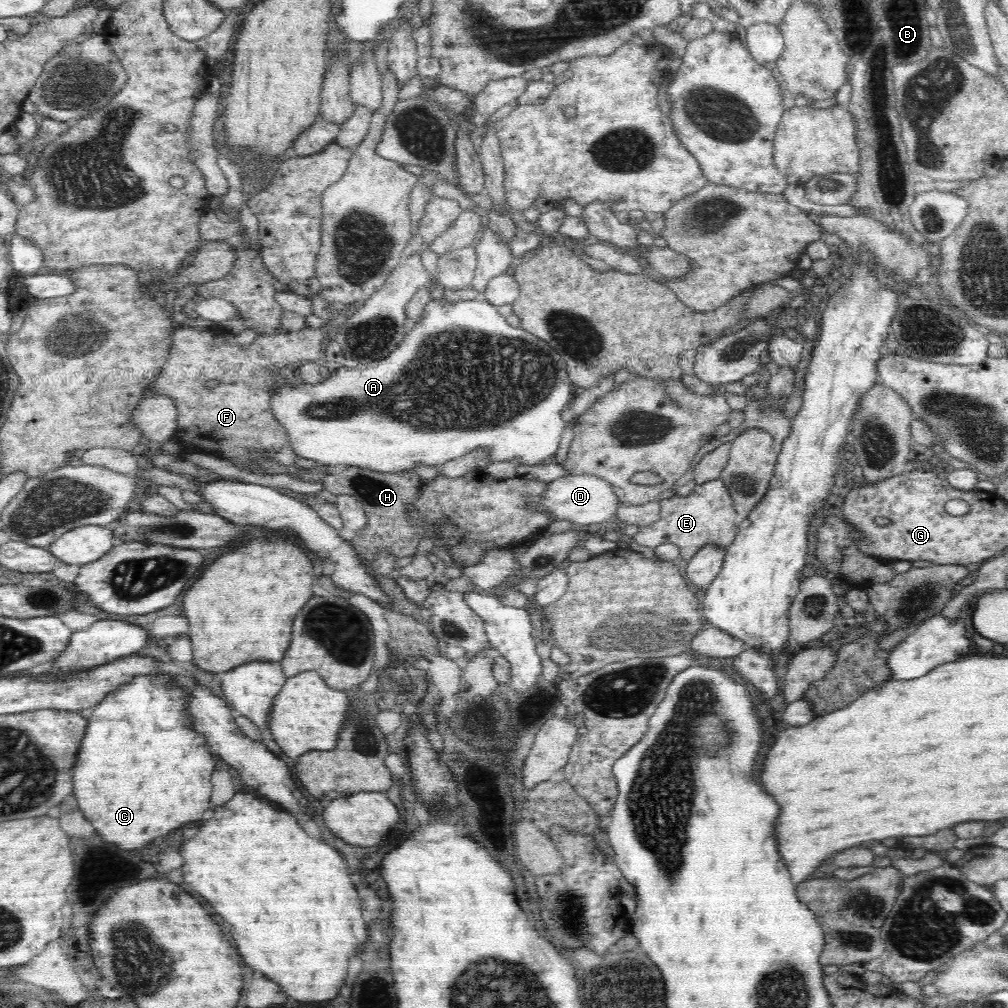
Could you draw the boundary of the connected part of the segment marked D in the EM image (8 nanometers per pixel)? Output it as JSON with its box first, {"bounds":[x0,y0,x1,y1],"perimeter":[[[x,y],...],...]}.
{"bounds":[535,474,621,525],"perimeter":[[[568,474],[563,478],[554,480],[549,484],[541,502],[535,504],[539,506],[540,510],[552,514],[558,521],[568,520],[579,525],[611,522],[621,505],[618,497],[614,494],[613,487],[608,482],[588,474]]]}

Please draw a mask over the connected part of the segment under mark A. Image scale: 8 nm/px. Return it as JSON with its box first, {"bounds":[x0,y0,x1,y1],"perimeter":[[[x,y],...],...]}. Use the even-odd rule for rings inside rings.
{"bounds":[272,277,574,472],"perimeter":[[[436,277],[432,278],[428,285],[430,285],[432,300],[422,310],[417,323],[411,324],[407,333],[404,334],[404,340],[402,340],[402,344],[399,344],[400,348],[394,350],[390,356],[382,360],[376,360],[376,362],[370,362],[366,366],[356,366],[356,368],[348,368],[348,370],[341,368],[340,365],[338,372],[332,369],[328,380],[326,379],[321,383],[300,384],[300,388],[284,386],[284,388],[280,388],[276,392],[276,396],[272,398],[272,414],[288,431],[289,447],[292,448],[298,457],[310,459],[319,465],[330,466],[334,469],[341,466],[362,466],[376,472],[410,472],[410,469],[414,469],[414,466],[419,464],[426,466],[444,465],[446,462],[470,454],[472,451],[485,448],[491,451],[489,463],[518,460],[520,465],[538,466],[544,460],[548,460],[548,458],[556,455],[562,433],[566,430],[566,426],[568,426],[560,413],[574,400],[572,381],[570,376],[568,376],[568,370],[566,370],[566,364],[563,363],[563,358],[556,354],[554,350],[550,350],[550,346],[546,342],[542,342],[540,338],[536,338],[534,334],[530,334],[530,332],[522,330],[522,328],[512,328],[506,321],[506,317],[500,314],[490,302],[476,298],[468,301],[459,300],[457,303],[445,303],[443,292],[446,288]],[[526,352],[528,352],[528,356],[532,356],[532,366],[526,364]]]}

